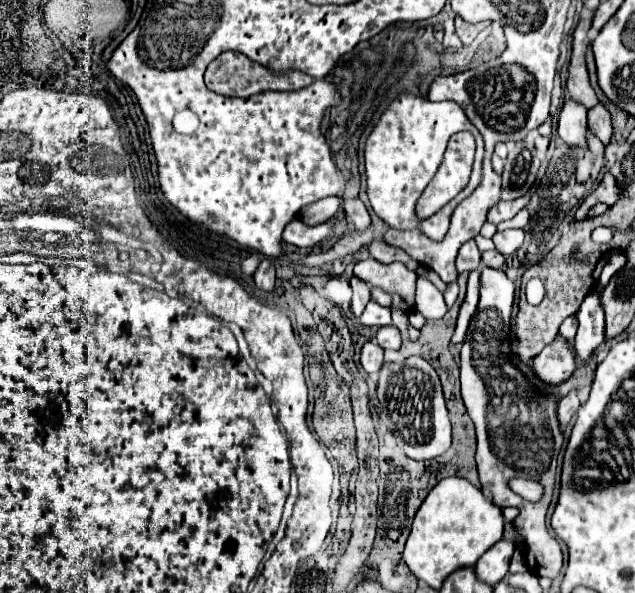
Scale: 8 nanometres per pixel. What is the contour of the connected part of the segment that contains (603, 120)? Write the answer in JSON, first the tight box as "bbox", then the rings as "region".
{"bbox":[588,103,612,143],"region":[[[598,103],[592,111],[588,111],[588,129],[604,143],[610,143],[612,137],[612,125],[610,125],[610,113]]]}

